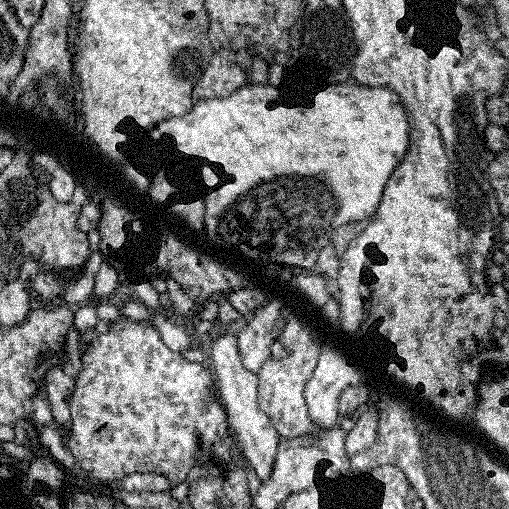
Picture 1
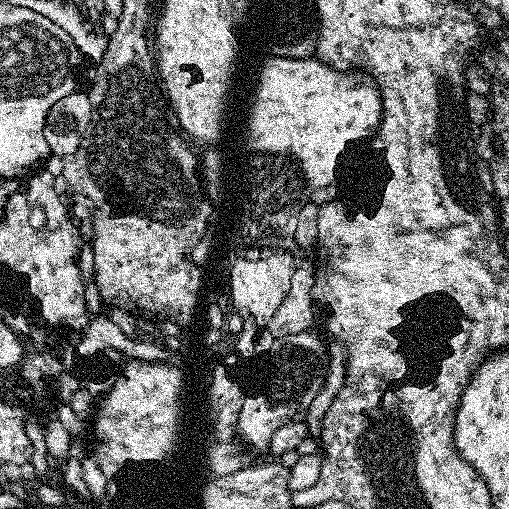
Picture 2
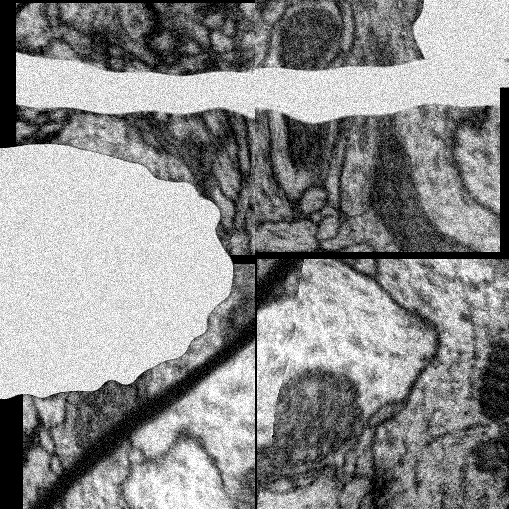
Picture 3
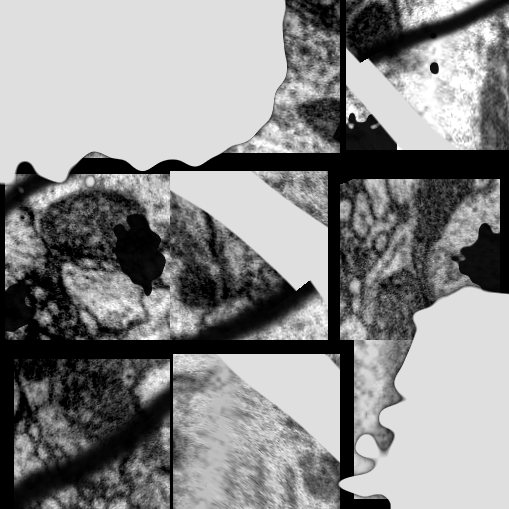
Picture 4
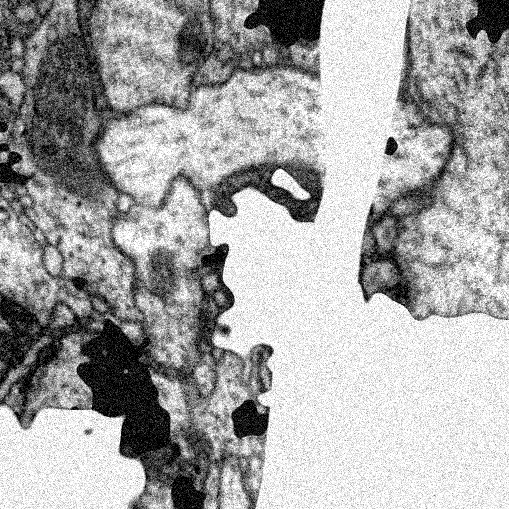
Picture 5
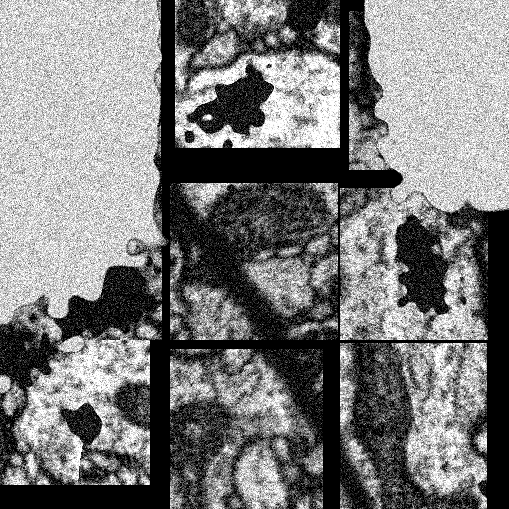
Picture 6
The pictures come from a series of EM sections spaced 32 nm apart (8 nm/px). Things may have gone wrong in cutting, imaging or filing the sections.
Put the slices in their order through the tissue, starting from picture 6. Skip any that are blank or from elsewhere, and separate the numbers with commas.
6, 5, 4, 3, 2, 1

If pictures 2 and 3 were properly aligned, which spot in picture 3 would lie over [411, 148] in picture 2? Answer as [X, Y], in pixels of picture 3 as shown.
[458, 374]

